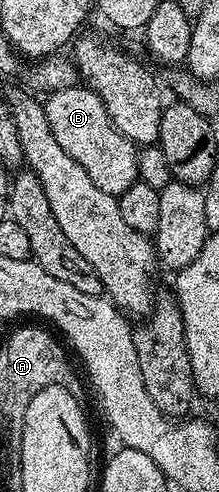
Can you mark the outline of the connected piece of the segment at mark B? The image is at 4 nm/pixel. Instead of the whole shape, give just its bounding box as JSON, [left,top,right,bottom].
[44,86,138,196]

